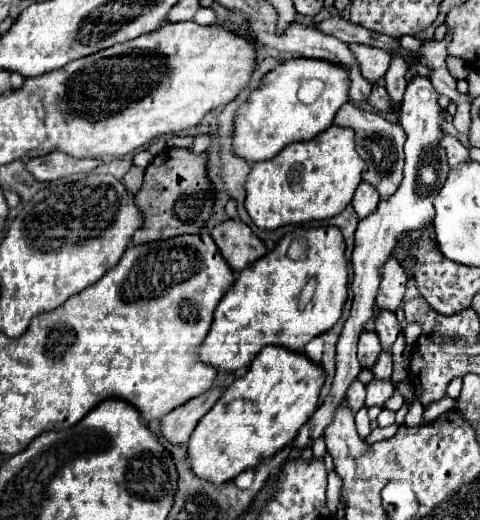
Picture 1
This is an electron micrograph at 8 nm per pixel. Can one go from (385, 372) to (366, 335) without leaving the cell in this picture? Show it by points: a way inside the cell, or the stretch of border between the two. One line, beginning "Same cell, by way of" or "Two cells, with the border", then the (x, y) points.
Two cells, with the border (372, 369), (373, 366), (375, 366), (375, 362), (378, 362), (377, 358), (380, 356), (382, 348)

